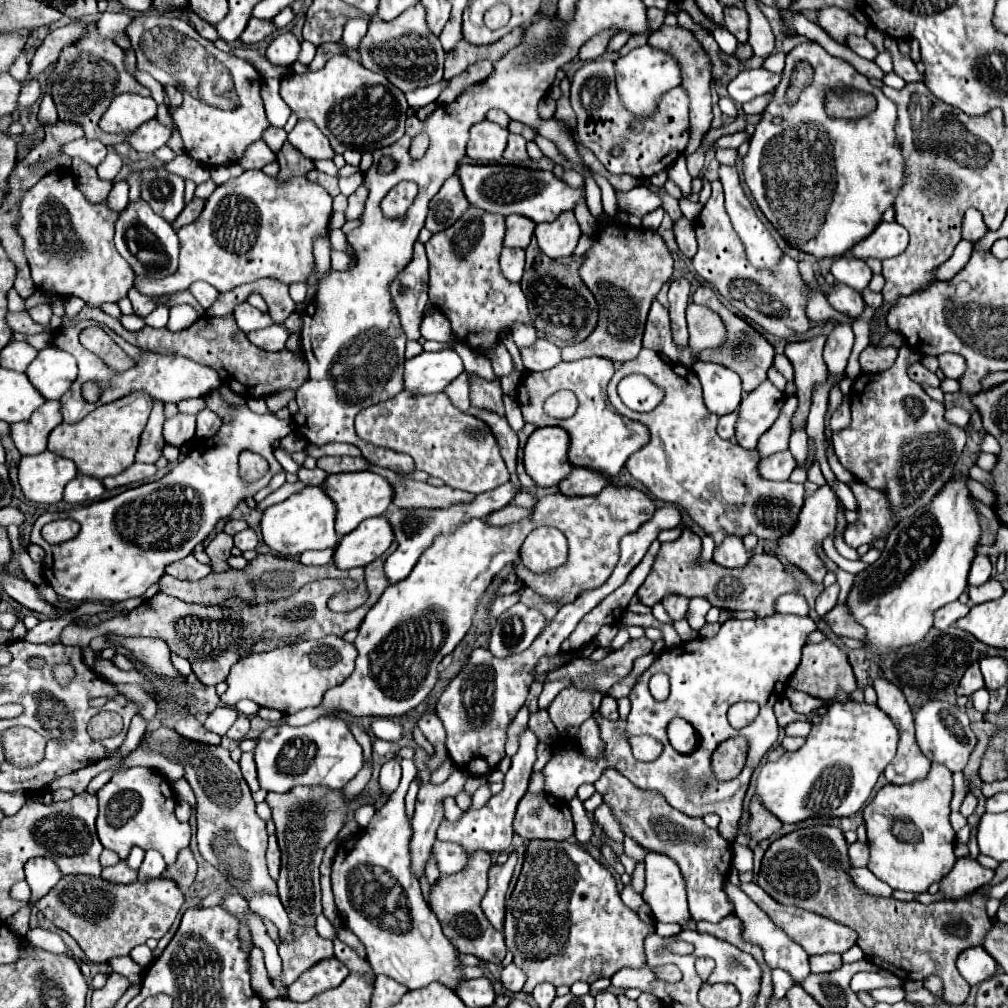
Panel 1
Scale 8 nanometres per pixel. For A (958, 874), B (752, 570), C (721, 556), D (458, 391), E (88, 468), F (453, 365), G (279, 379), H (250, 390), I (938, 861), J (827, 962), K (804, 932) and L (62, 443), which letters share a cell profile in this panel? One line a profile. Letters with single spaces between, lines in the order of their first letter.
A
B
C
D
E L
F
G H
I
J
K

